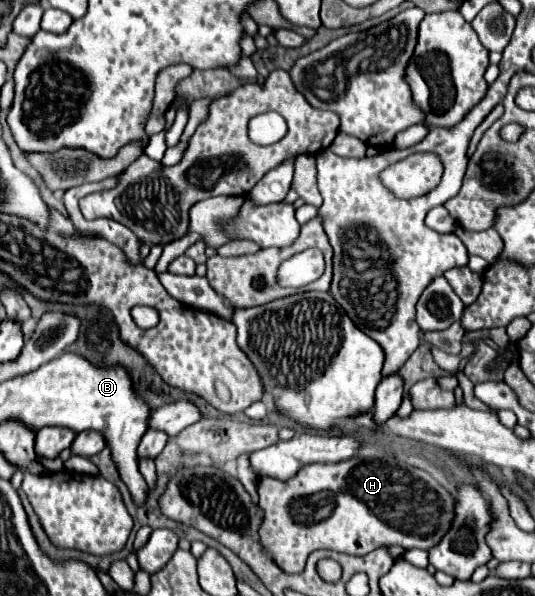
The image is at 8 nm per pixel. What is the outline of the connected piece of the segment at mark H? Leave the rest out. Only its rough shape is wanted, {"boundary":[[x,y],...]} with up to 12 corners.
{"boundary":[[394,457],[258,479],[284,573],[314,549],[430,549],[452,495]]}

